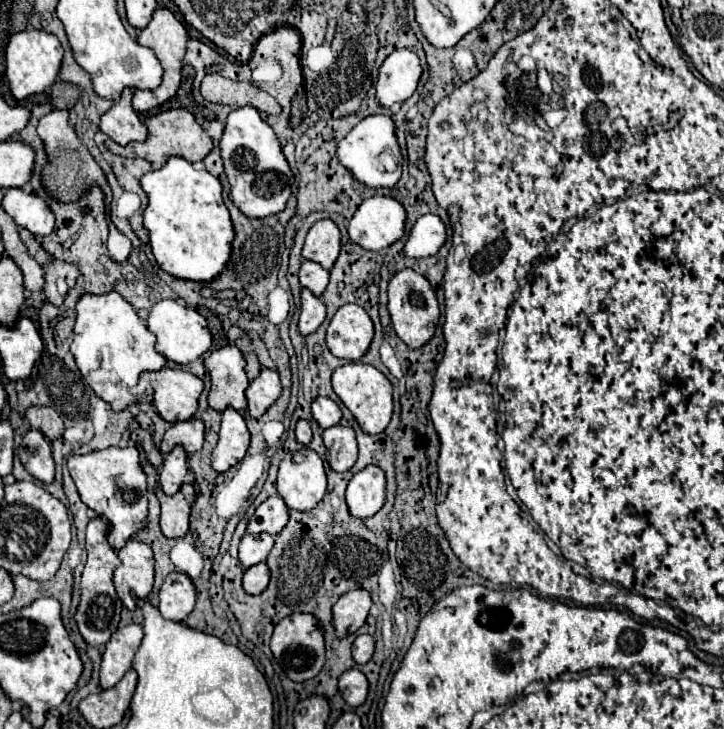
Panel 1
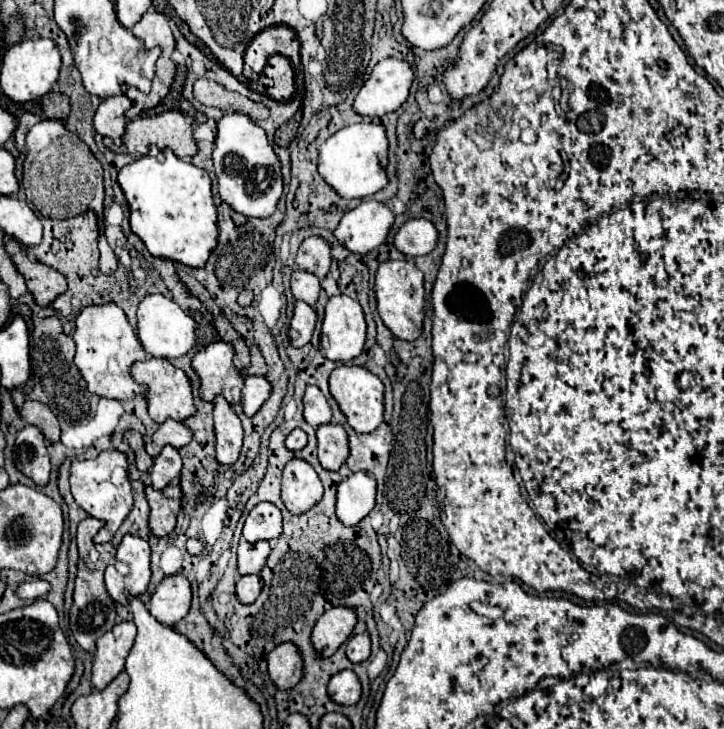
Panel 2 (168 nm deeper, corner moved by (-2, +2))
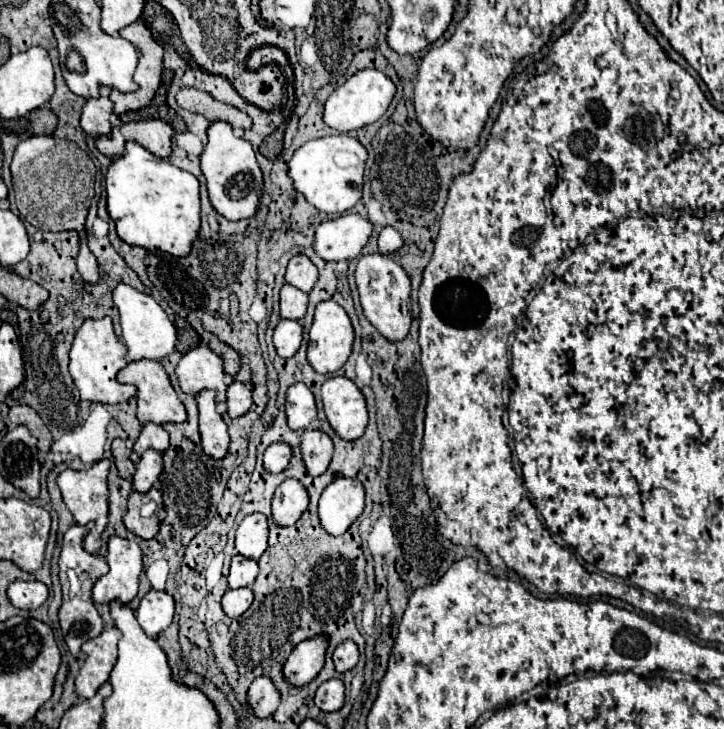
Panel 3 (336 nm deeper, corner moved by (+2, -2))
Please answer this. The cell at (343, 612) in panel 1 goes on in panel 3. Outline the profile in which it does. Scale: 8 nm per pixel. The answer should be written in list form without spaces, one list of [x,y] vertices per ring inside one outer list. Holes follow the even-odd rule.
[[[312,636],[292,650],[284,664],[284,676],[290,680],[290,684],[302,686],[318,676],[318,672],[324,668],[328,642],[330,636]]]

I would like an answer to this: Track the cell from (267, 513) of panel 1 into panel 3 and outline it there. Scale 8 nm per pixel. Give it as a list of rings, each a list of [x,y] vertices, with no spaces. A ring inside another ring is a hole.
[[[262,512],[246,516],[236,530],[236,550],[246,558],[258,560],[268,544],[268,518]]]

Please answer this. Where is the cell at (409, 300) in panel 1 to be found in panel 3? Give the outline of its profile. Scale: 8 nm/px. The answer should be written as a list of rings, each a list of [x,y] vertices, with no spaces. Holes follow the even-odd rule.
[[[368,254],[362,256],[356,268],[356,284],[360,292],[360,304],[364,308],[370,324],[388,340],[404,340],[410,332],[412,314],[410,314],[410,276],[406,270],[394,262],[390,256]]]

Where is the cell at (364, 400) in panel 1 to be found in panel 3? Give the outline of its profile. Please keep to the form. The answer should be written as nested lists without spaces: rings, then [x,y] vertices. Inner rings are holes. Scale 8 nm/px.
[[[330,376],[322,384],[322,402],[326,418],[340,438],[356,440],[362,436],[368,424],[366,396],[350,378]]]

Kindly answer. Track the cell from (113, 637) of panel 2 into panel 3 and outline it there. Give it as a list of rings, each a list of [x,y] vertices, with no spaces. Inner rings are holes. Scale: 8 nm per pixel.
[[[118,628],[104,630],[98,638],[92,638],[82,644],[82,650],[88,654],[80,674],[76,676],[76,692],[82,698],[94,696],[94,692],[110,678],[114,660],[118,658],[118,640],[122,632]]]

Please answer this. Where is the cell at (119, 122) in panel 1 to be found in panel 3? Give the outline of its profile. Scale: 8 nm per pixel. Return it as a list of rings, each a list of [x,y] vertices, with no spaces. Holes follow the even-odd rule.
[[[100,96],[96,100],[88,100],[80,118],[80,126],[92,138],[106,136],[112,130],[110,116],[114,112],[114,104],[110,104],[108,96]]]

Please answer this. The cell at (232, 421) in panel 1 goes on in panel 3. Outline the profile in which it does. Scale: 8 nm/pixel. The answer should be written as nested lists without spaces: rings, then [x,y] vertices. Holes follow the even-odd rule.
[[[210,390],[200,392],[196,396],[196,402],[200,410],[200,436],[202,436],[204,452],[214,460],[222,460],[230,446],[230,434],[228,434],[228,426],[224,424],[222,416],[216,410],[214,392]]]

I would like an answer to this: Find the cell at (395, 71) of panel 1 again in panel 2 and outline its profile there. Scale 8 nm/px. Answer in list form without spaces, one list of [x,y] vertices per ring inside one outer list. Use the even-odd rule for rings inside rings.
[[[396,58],[380,60],[356,94],[354,112],[360,116],[384,116],[398,110],[408,98],[412,80],[412,68],[406,62]]]

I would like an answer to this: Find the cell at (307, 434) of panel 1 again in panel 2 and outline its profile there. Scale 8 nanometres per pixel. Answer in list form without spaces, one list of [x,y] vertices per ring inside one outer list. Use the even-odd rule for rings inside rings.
[[[300,428],[292,430],[292,432],[286,436],[284,446],[286,446],[290,452],[298,452],[298,450],[302,450],[302,448],[306,446],[306,432],[300,430]]]

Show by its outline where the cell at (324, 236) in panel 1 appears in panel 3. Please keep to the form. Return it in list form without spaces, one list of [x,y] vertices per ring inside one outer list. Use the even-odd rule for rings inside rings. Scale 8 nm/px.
[[[298,254],[290,260],[288,270],[286,270],[286,282],[288,284],[292,284],[304,292],[310,292],[314,288],[316,280],[318,280],[318,268],[308,256]]]

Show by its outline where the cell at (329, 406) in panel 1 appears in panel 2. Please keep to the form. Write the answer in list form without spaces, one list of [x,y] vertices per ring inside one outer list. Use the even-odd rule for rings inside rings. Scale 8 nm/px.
[[[308,386],[304,392],[304,420],[314,428],[332,420],[332,410],[316,386]]]

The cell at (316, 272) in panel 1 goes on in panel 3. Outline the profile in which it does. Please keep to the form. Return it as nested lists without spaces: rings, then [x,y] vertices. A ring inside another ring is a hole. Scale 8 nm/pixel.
[[[284,284],[280,292],[280,316],[290,320],[302,320],[308,308],[308,294],[292,284]]]

